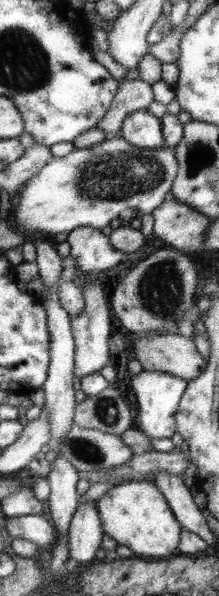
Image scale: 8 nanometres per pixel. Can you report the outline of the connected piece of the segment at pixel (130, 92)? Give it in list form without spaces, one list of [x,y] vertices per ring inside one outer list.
[[[140,79],[124,80],[108,109],[108,113],[98,123],[98,129],[108,136],[114,136],[121,130],[124,119],[134,111],[148,110],[155,101],[150,84]]]

